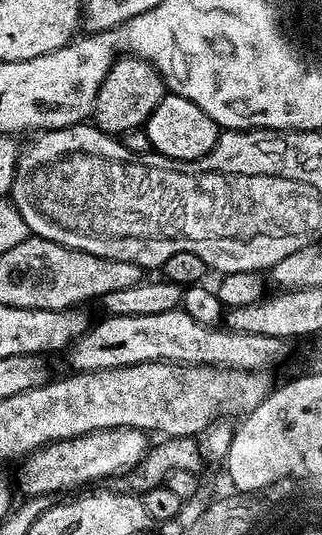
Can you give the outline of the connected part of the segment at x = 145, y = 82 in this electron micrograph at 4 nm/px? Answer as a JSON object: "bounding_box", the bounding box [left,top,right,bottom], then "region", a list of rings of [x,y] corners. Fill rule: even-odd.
{"bounding_box":[92,54,168,134],"region":[[[129,54],[119,55],[114,65],[108,70],[104,82],[100,82],[100,90],[96,94],[96,102],[92,113],[93,123],[102,132],[121,134],[128,130],[136,130],[145,125],[146,119],[156,110],[156,106],[168,94],[162,76],[147,60]]]}

